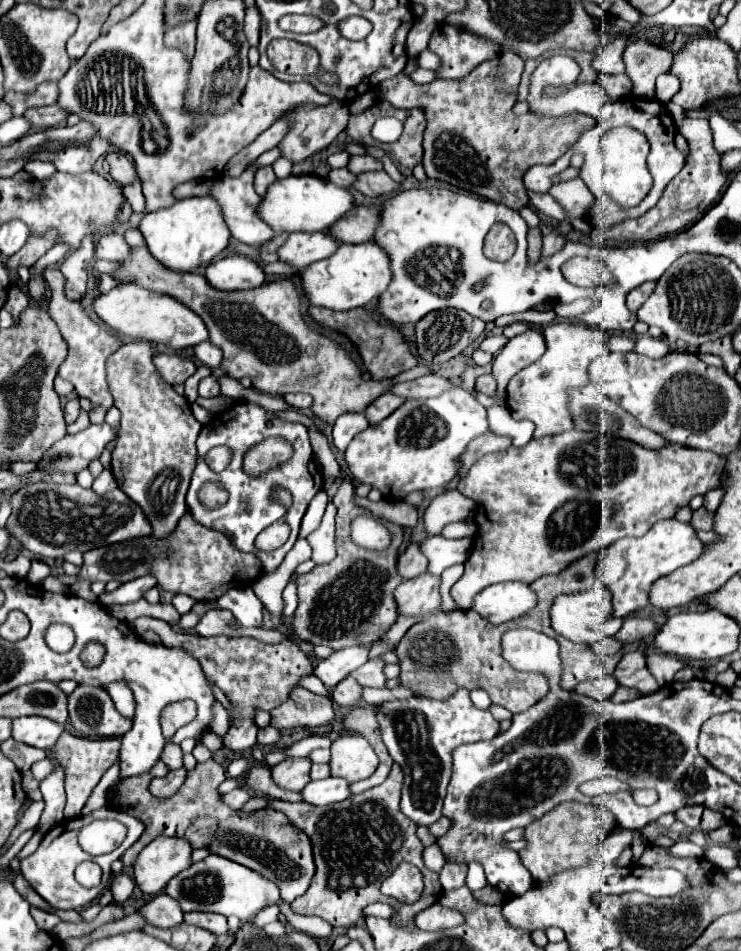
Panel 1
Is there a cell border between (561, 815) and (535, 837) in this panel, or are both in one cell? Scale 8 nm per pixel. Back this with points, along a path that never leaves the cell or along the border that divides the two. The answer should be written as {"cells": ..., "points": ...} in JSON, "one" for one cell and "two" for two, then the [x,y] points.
{"cells":"one","points":[[545,821]]}

